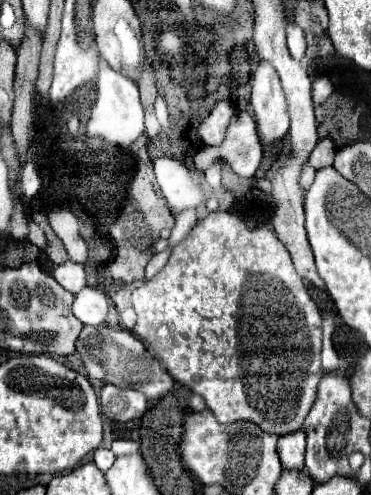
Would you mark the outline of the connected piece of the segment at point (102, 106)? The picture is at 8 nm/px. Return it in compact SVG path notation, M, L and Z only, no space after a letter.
M100 60L100 72L96 78L96 102L92 106L86 130L90 136L100 136L102 140L122 148L128 148L132 142L136 142L136 138L144 134L144 110L136 82L116 74L104 60Z

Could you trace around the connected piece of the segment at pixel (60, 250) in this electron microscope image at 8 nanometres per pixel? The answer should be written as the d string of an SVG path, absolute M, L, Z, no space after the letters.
M46 224L46 226L42 226L42 228L44 228L46 238L48 238L48 248L46 248L48 258L50 258L56 266L64 264L64 262L68 260L68 252L64 250L64 244L60 242L60 238L56 238L56 234L52 234L52 228L50 228L48 224Z

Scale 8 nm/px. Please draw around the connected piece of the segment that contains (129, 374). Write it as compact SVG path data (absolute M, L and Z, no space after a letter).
M86 326L78 338L78 354L82 356L82 362L90 378L110 382L122 388L136 388L152 400L162 398L164 394L174 390L172 376L160 366L160 362L154 356L148 354L146 346L128 330L110 330L106 326L102 328Z

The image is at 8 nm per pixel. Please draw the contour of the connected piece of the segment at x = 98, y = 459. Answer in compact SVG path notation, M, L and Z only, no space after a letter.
M96 450L96 454L94 454L94 464L96 464L102 472L106 472L106 470L114 464L114 460L116 460L116 456L114 456L112 450Z

